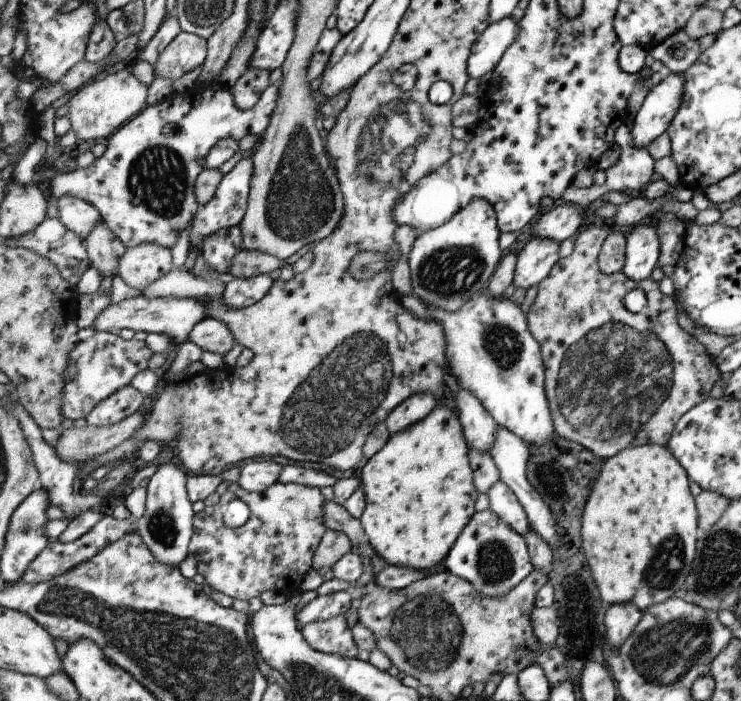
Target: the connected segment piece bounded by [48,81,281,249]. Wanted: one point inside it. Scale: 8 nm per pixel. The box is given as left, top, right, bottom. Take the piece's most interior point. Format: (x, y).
(144, 185)

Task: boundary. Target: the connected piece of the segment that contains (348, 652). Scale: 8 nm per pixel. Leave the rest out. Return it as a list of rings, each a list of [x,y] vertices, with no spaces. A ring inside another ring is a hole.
[[[345,615],[329,620],[317,620],[304,625],[301,629],[305,640],[321,653],[338,654],[354,659],[359,654],[353,630],[347,626]]]

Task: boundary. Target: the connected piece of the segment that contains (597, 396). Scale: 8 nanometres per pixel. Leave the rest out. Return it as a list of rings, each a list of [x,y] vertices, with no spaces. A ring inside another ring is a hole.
[[[600,223],[588,224],[583,229],[583,232],[579,233],[577,240],[575,241],[575,250],[573,254],[568,257],[560,257],[560,261],[553,267],[552,273],[538,286],[538,293],[533,300],[529,310],[524,314],[527,318],[527,324],[529,324],[529,332],[531,336],[537,338],[537,342],[541,342],[541,348],[543,348],[543,358],[545,358],[545,392],[547,392],[547,398],[549,398],[550,405],[552,406],[553,424],[556,426],[556,434],[559,437],[567,438],[577,444],[581,444],[582,447],[589,448],[597,456],[603,459],[609,459],[615,454],[620,453],[623,449],[629,447],[643,446],[647,444],[655,444],[661,446],[668,446],[669,440],[675,432],[676,422],[692,409],[693,406],[699,405],[707,399],[707,396],[711,394],[712,386],[719,376],[713,360],[707,356],[703,345],[689,336],[687,332],[683,332],[677,324],[677,312],[675,306],[675,300],[673,295],[665,295],[659,290],[659,282],[654,282],[651,278],[647,280],[641,280],[641,282],[635,282],[633,278],[629,278],[624,271],[605,274],[600,269],[598,258],[601,252],[601,248],[607,237],[610,235],[608,227],[602,227]],[[641,288],[649,302],[647,306],[637,314],[633,314],[627,306],[625,306],[625,296],[631,292],[631,290],[637,290]]]

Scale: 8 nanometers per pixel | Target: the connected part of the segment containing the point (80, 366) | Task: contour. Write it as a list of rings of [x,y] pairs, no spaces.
[[[95,332],[93,336],[80,341],[69,357],[68,381],[63,390],[63,416],[77,420],[86,419],[100,402],[124,389],[133,382],[139,372],[149,368],[151,348],[142,340],[122,340],[111,332]]]

